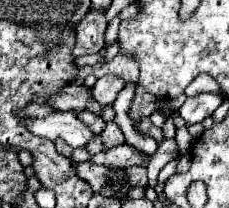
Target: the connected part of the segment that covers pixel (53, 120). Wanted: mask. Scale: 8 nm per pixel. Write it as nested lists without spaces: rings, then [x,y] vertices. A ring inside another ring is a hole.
[[[74,110],[54,112],[54,114],[44,116],[44,118],[26,118],[24,126],[34,136],[48,138],[52,142],[62,138],[72,148],[84,146],[86,142],[90,142],[94,138],[90,128],[80,122],[78,112],[74,112]]]

